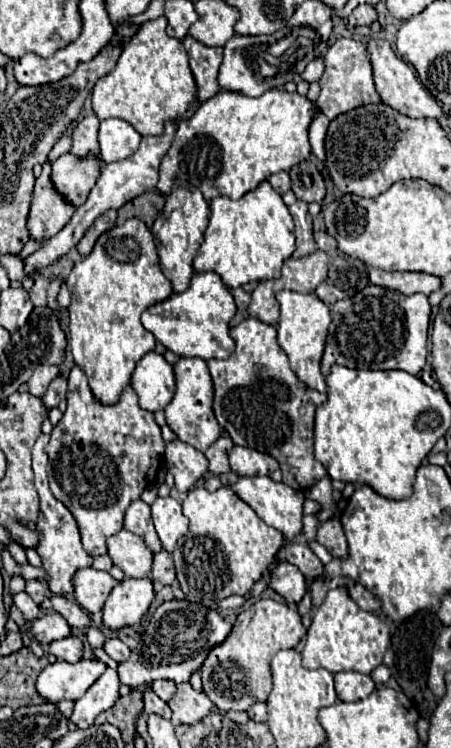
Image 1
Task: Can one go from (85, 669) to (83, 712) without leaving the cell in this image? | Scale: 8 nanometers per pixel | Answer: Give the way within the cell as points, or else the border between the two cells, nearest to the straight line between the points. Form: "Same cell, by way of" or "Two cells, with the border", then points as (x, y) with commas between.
Two cells, with the border (74, 702), (84, 696), (88, 688), (100, 678), (107, 667)

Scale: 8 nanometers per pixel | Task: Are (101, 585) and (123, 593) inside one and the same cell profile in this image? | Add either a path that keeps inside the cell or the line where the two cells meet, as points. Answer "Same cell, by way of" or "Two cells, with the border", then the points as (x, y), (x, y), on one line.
Two cells, with the border (101, 614), (103, 611), (104, 604), (106, 603), (106, 600), (108, 599), (110, 592), (114, 589), (114, 586), (117, 585), (117, 582)

